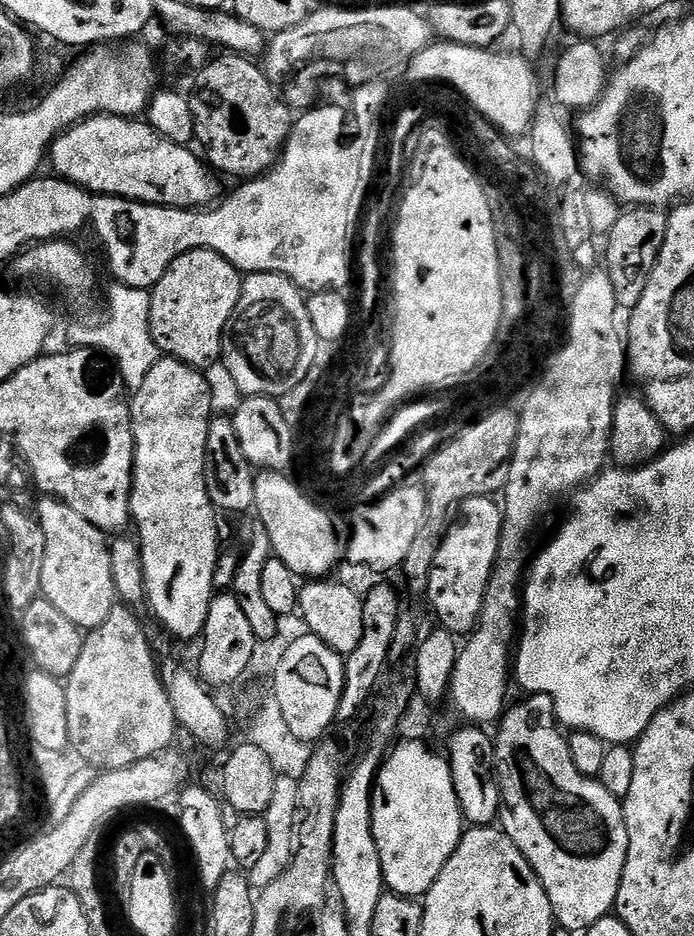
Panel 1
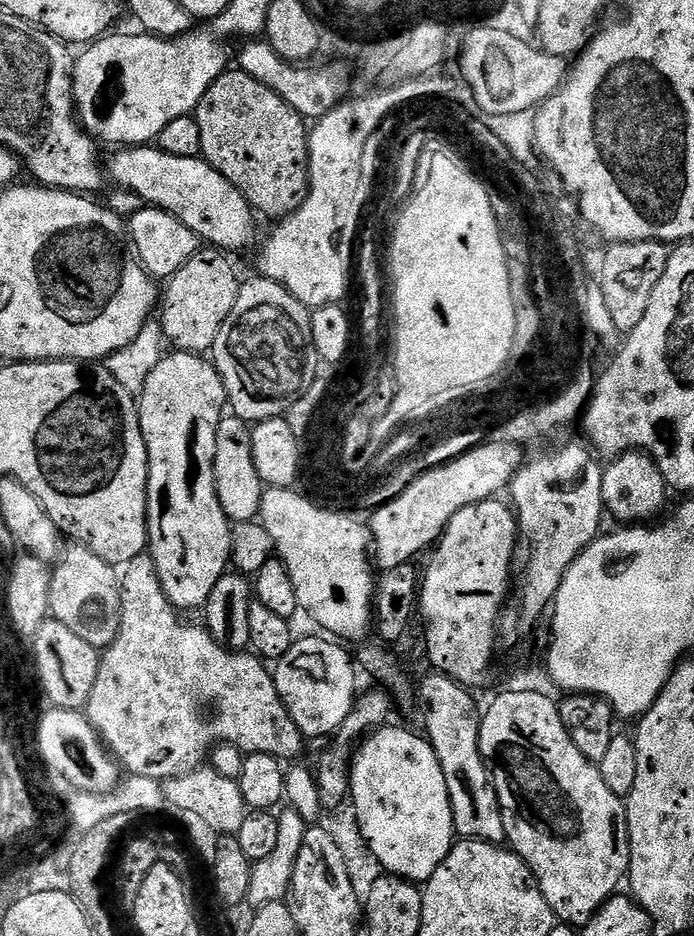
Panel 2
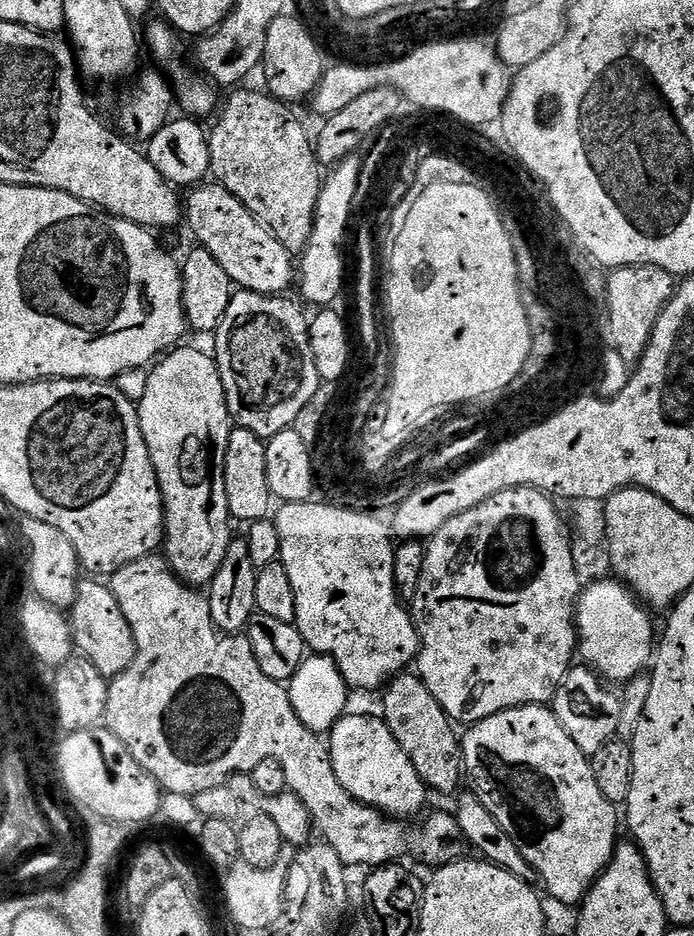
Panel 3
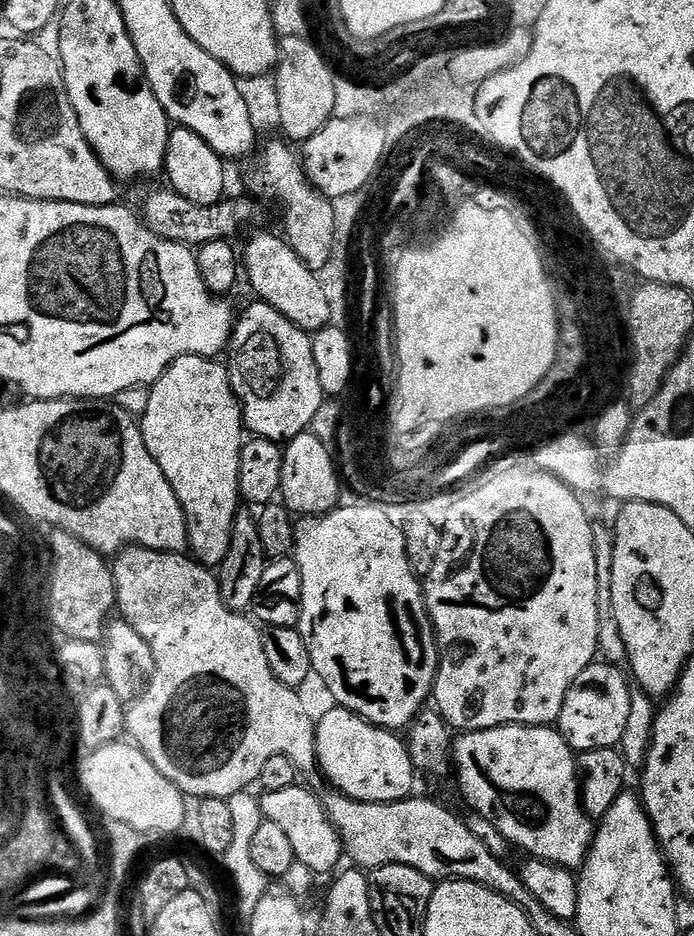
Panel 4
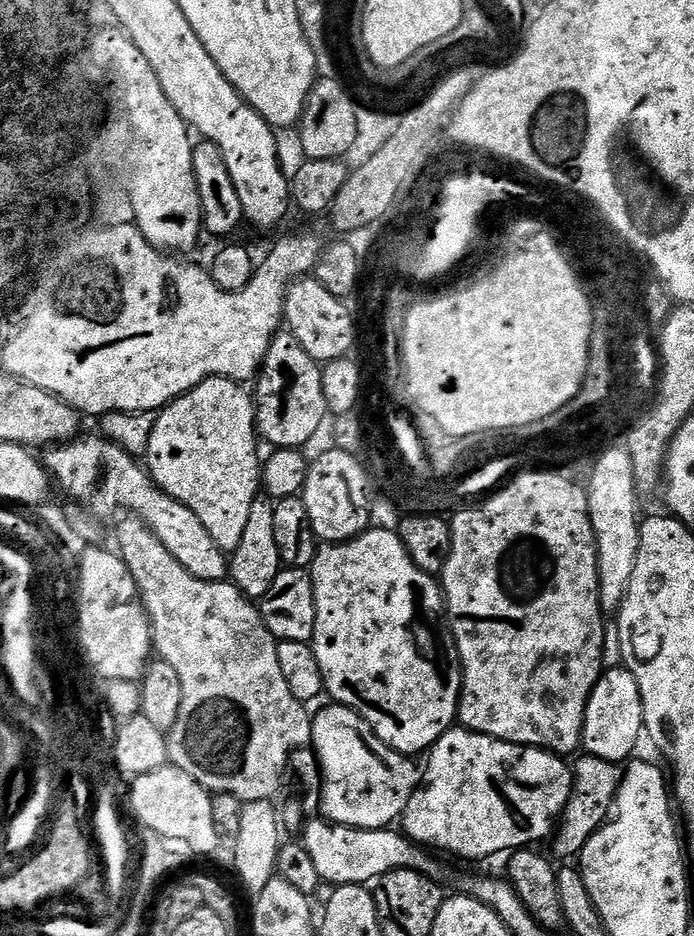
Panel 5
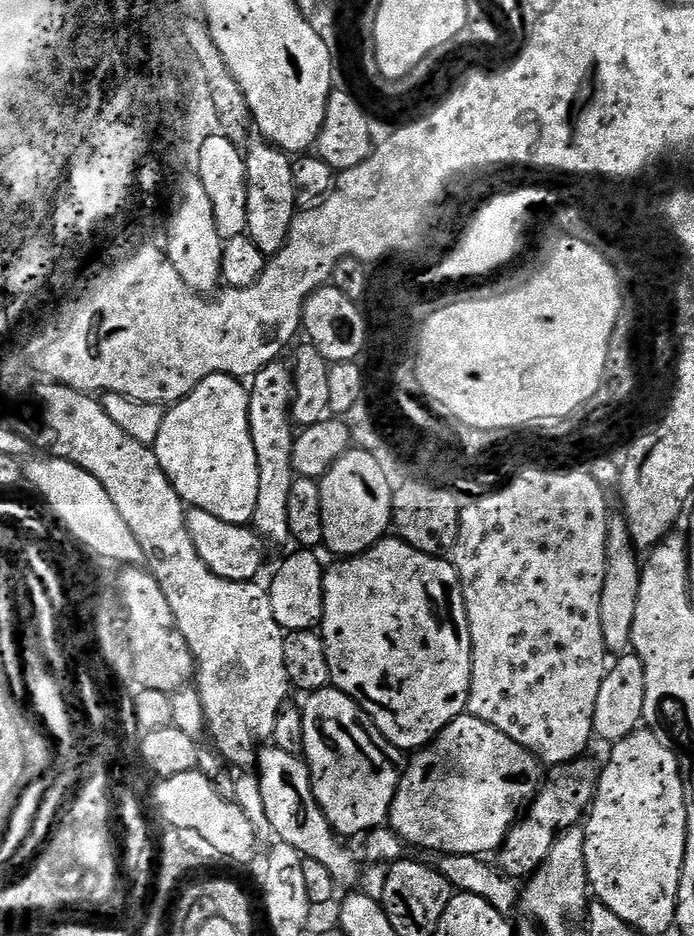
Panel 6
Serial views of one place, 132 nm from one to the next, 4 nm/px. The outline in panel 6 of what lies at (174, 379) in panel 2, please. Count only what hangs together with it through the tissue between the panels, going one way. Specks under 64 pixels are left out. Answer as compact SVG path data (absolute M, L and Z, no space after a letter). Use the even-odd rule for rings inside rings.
M210 374L202 382L198 382L198 386L194 386L194 390L190 390L190 394L186 394L186 398L182 398L165 411L164 421L161 424L161 429L158 430L154 451L158 458L158 466L164 471L166 478L170 478L174 490L178 490L178 494L184 499L188 508L206 510L206 514L214 514L214 518L222 518L222 522L251 525L254 518L254 506L258 506L258 454L254 454L254 438L250 438L249 389L245 385L243 388L240 384L243 383L237 377L226 374Z

